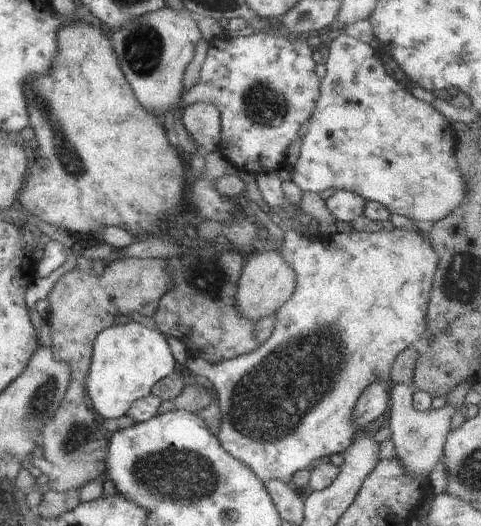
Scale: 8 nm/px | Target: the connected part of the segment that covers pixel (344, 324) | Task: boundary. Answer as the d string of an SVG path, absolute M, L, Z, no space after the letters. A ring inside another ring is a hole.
M288 228L285 230L285 241L281 252L286 264L290 264L290 268L294 270L296 288L292 297L276 312L276 322L274 322L270 338L266 337L258 350L234 359L227 359L218 362L218 364L209 364L200 358L194 358L194 360L188 358L183 366L185 369L192 370L197 376L207 378L212 383L218 395L221 413L220 430L216 434L220 446L232 458L246 464L264 486L266 486L268 480L278 480L282 484L291 484L292 476L298 470L309 466L313 460L324 456L330 457L333 454L342 454L352 444L360 433L358 424L354 420L354 408L356 408L358 398L366 389L366 386L372 384L374 380L388 381L392 364L394 364L398 354L404 352L406 348L412 347L412 344L422 336L427 335L427 307L429 306L433 277L438 265L438 258L436 252L430 246L430 238L428 238L427 232L416 234L416 232L403 229L394 229L391 232L342 232L342 234L335 233L306 239Z

